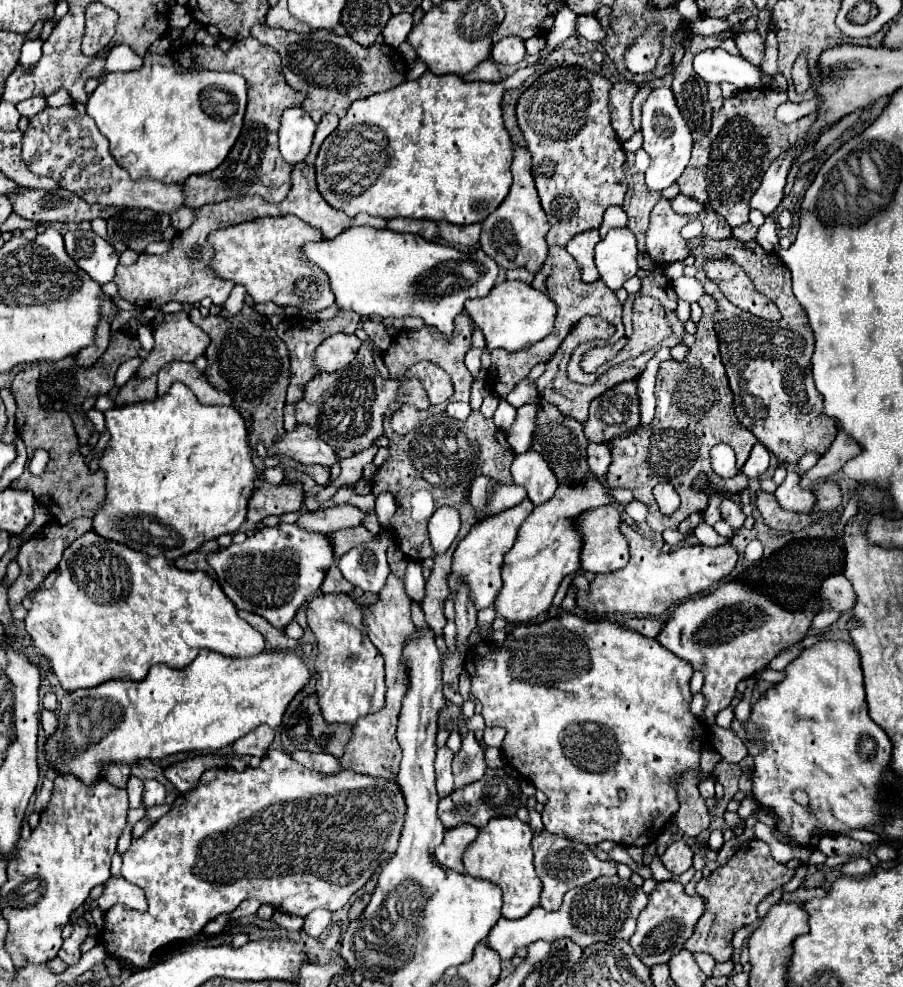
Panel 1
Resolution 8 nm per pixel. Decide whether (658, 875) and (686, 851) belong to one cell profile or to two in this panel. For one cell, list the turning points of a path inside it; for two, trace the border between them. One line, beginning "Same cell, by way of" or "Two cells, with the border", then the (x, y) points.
Two cells, with the border (659, 856), (662, 861), (662, 864), (664, 864), (664, 866), (666, 867), (666, 870), (672, 872), (674, 876)

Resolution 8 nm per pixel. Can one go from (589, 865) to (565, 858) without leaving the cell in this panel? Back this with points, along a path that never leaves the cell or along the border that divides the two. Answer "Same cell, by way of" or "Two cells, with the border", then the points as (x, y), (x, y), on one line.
Same cell, by way of (577, 864)

